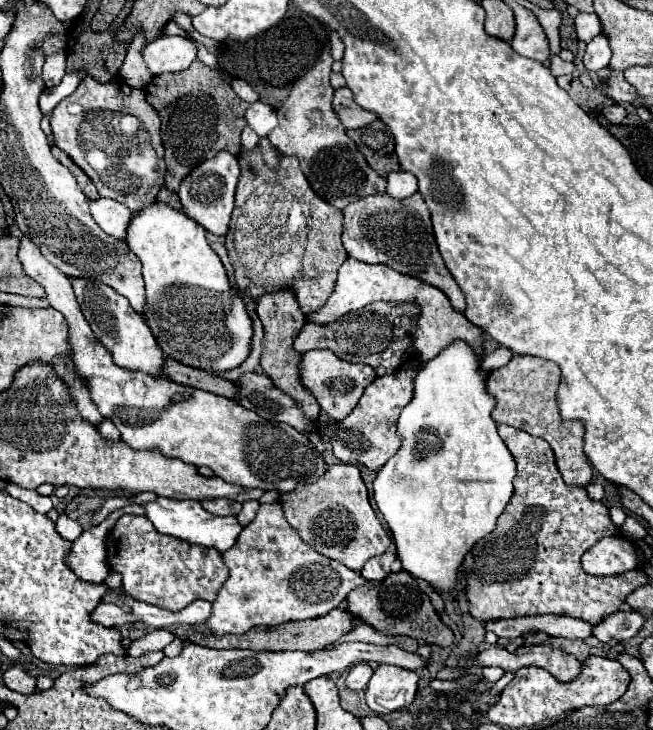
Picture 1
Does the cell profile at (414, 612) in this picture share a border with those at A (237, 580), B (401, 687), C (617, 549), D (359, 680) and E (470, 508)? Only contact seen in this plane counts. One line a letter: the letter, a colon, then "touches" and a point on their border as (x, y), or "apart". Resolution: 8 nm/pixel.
A: touches (351, 591)
B: apart
C: apart
D: apart
E: touches (409, 573)

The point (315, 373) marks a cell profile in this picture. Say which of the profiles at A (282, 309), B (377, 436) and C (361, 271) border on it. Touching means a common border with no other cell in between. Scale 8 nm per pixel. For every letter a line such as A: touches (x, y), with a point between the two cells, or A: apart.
A: touches (305, 387)
B: touches (352, 409)
C: apart

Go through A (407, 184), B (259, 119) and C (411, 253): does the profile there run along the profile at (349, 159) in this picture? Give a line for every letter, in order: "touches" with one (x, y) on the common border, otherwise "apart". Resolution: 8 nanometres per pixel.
A: touches (386, 184)
B: touches (276, 125)
C: touches (363, 197)

